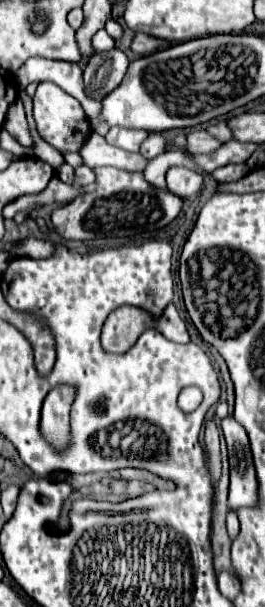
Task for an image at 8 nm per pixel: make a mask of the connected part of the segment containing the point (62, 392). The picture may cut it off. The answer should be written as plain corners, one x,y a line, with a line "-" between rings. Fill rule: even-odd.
71,386
53,388
41,410
41,434
57,450
63,452
71,444
69,430
69,408
73,402
75,390

